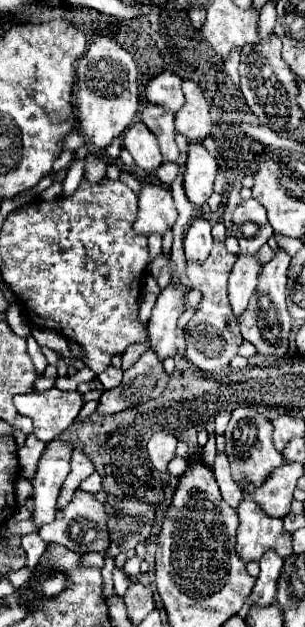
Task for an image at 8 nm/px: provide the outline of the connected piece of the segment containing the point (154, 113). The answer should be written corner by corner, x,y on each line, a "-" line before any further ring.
146,105
140,113
140,119
156,135
164,159
178,161
180,151
174,141
174,113
162,105

